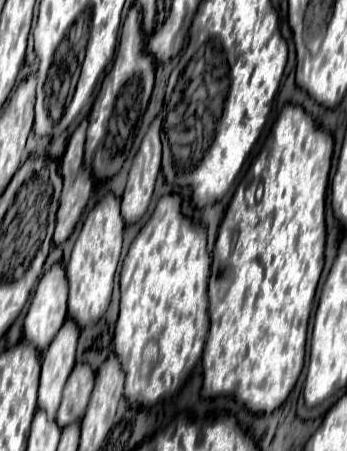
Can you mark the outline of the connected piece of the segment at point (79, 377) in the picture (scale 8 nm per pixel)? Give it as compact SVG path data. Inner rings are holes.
M76 364L72 368L72 374L68 376L68 382L64 386L64 398L56 414L56 422L60 428L74 420L82 420L92 386L94 386L94 370L88 364Z

